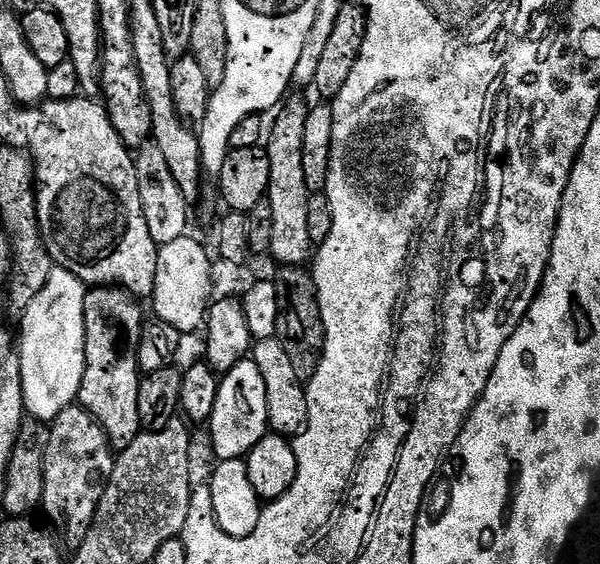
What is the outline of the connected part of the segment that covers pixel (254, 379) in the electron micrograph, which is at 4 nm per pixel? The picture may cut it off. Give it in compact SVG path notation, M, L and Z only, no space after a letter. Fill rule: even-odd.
M252 358L240 360L230 372L220 377L215 410L207 431L213 439L213 452L218 461L248 457L250 450L269 432L267 382L263 382L263 374L259 374L259 366L255 366Z

